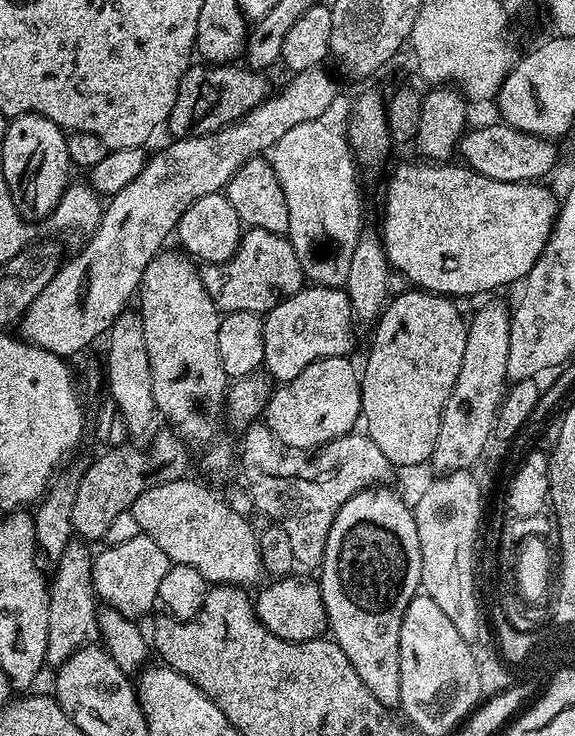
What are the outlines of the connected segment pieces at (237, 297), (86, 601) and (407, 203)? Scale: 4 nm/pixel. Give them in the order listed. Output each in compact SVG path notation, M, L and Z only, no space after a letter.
M248 228L240 237L238 250L229 260L221 264L204 264L199 274L206 292L224 314L266 314L278 306L278 302L290 298L306 284L302 262L298 262L298 254L287 235L261 228Z
M73 538L58 558L59 569L53 575L49 591L46 662L54 668L64 664L78 649L93 645L99 639L98 597L93 586L91 545Z
M419 162L420 164L400 164L392 172L388 180L388 201L384 204L384 249L388 255L389 265L396 268L404 276L413 280L413 285L419 286L423 291L435 292L441 296L457 298L456 296L476 296L479 292L488 292L491 288L500 288L503 284L512 284L523 281L528 271L534 266L536 259L542 254L546 246L548 236L552 232L552 226L556 223L558 200L552 197L548 188L543 188L543 183L529 182L512 184L510 182L495 181L494 178L484 177L482 174L472 171L467 166L455 168L452 162Z

